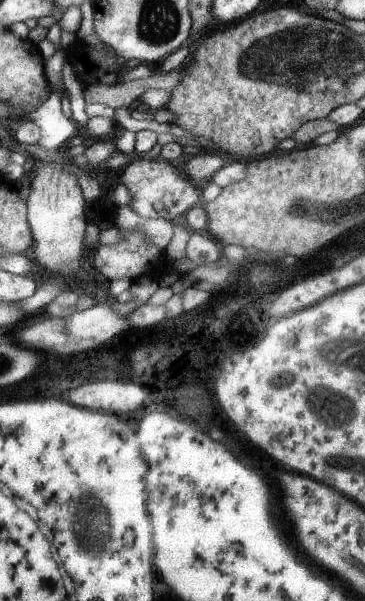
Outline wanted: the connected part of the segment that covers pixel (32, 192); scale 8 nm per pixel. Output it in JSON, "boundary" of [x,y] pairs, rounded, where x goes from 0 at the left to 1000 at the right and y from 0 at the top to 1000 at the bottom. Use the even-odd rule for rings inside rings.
{"boundary":[[[118,270],[79,309],[71,364],[90,389],[90,433],[137,456],[162,449],[205,454],[216,446],[211,429],[219,426],[222,396],[236,389],[227,386],[236,383],[227,366],[227,329],[205,293],[178,283],[151,286],[151,280],[156,273]]]}

